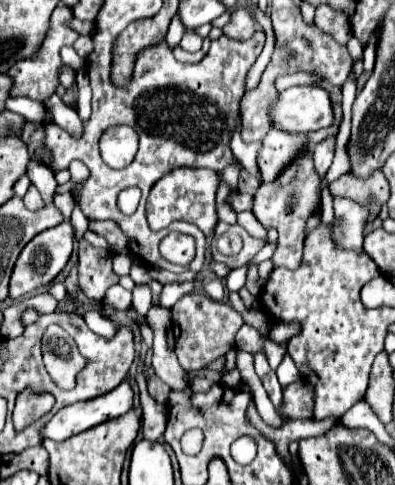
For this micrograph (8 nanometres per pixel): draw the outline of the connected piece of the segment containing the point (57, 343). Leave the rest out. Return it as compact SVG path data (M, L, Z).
M50 325L46 329L42 339L42 355L52 381L64 391L70 391L76 385L76 375L88 361L78 351L76 341L60 325Z

